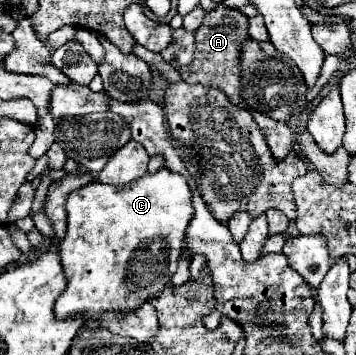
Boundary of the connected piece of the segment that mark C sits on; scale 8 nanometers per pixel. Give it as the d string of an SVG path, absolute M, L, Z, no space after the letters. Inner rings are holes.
M162 166L154 174L144 174L142 178L138 178L138 182L132 182L130 186L108 186L108 184L102 184L102 182L88 184L88 186L80 188L74 194L68 196L66 210L68 210L68 232L66 232L66 238L60 242L60 258L62 258L62 266L64 266L66 278L68 278L68 286L60 294L60 298L56 300L56 316L58 318L68 318L68 316L84 314L86 320L96 320L98 314L108 310L108 308L116 308L120 312L132 312L134 308L138 308L144 302L148 302L152 294L160 292L172 280L172 276L176 272L176 262L180 258L180 252L186 248L186 228L190 224L190 218L194 216L192 190L190 190L186 178L176 174L176 172L170 172L166 166Z

